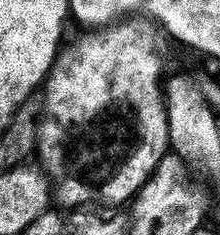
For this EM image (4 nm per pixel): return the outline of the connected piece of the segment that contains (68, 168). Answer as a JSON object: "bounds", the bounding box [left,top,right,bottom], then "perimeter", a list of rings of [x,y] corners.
{"bounds":[37,19,169,207],"perimeter":[[[124,19],[114,25],[84,32],[87,34],[80,41],[73,42],[68,49],[66,46],[56,56],[55,64],[52,65],[50,73],[45,78],[47,97],[45,96],[43,116],[39,123],[37,161],[43,172],[53,182],[53,197],[56,202],[60,201],[63,205],[75,205],[71,207],[87,207],[90,206],[87,205],[90,201],[100,201],[103,204],[100,206],[103,207],[119,207],[122,201],[128,202],[138,194],[140,187],[151,177],[151,172],[159,166],[160,159],[168,156],[169,142],[167,136],[169,135],[169,127],[167,126],[167,102],[163,82],[165,72],[163,73],[163,57],[159,54],[159,37],[155,34],[156,26],[150,20],[147,20],[148,22],[139,20],[143,19]]]}

